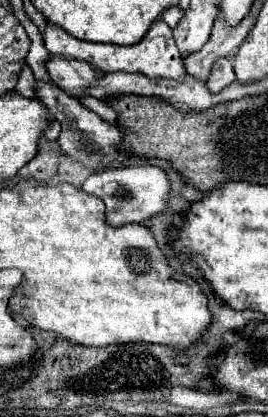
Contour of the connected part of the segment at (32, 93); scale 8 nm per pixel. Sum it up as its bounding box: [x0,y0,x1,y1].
[16,64,38,98]

